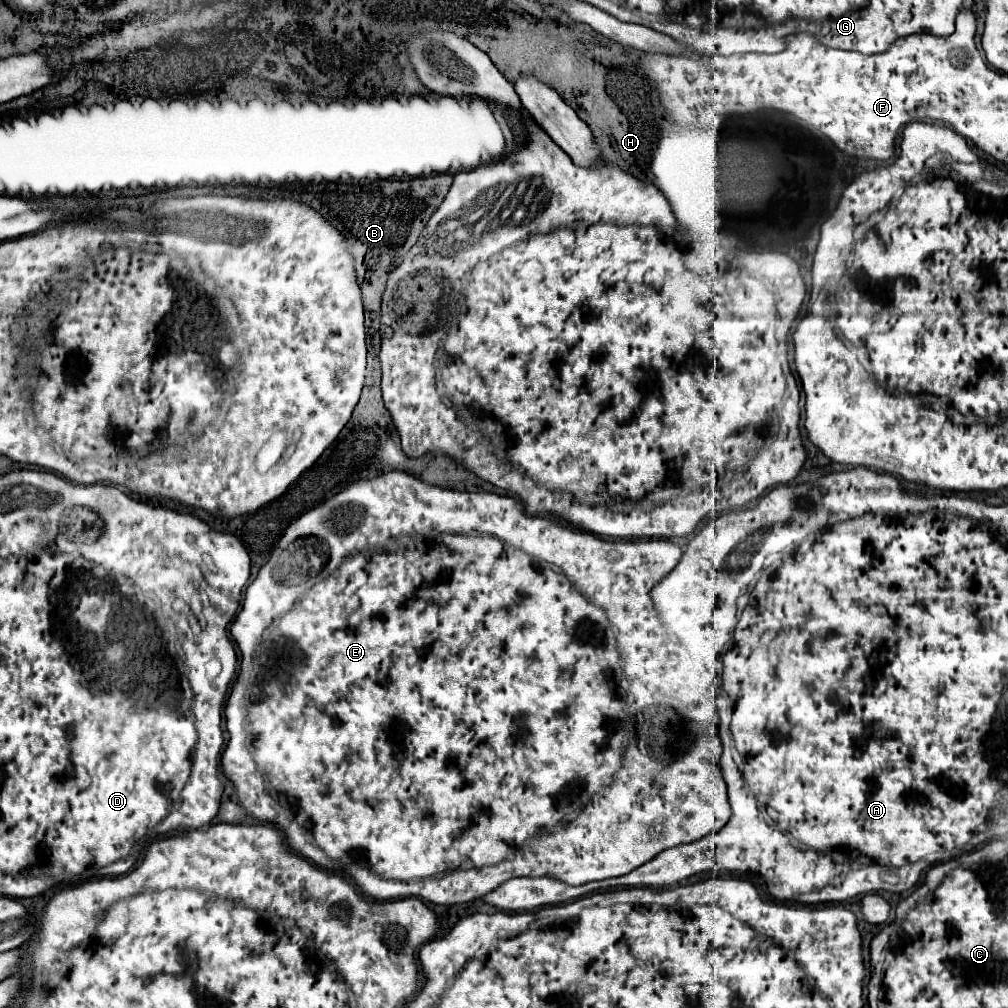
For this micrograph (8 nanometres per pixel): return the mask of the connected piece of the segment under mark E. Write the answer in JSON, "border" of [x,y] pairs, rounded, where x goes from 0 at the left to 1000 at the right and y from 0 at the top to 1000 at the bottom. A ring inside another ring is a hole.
{"border":[[[388,467],[388,469],[384,469],[384,471],[378,471],[378,473],[374,473],[374,475],[366,475],[366,477],[354,477],[354,479],[350,479],[350,481],[346,481],[346,483],[344,483],[344,485],[342,485],[342,487],[338,487],[338,489],[334,489],[334,491],[330,491],[330,493],[328,493],[328,495],[326,495],[326,497],[322,497],[322,499],[318,499],[318,501],[316,501],[316,503],[313,503],[313,505],[309,505],[309,507],[305,507],[305,509],[303,509],[303,511],[299,511],[299,513],[297,513],[297,515],[295,515],[295,517],[293,517],[293,519],[289,519],[289,521],[287,521],[287,523],[285,523],[285,527],[283,527],[283,531],[281,531],[281,533],[279,533],[279,535],[277,535],[277,539],[275,539],[275,543],[273,543],[273,547],[271,547],[271,551],[269,551],[269,555],[267,555],[267,557],[265,557],[265,559],[263,559],[263,561],[261,561],[261,563],[259,563],[259,566],[257,566],[257,570],[255,570],[255,574],[253,574],[253,576],[251,576],[251,578],[249,578],[249,580],[247,580],[247,582],[245,582],[245,586],[243,586],[243,596],[241,596],[241,602],[239,602],[239,606],[237,606],[237,610],[235,610],[235,612],[233,612],[233,616],[231,616],[231,620],[228,620],[228,623],[227,623],[227,625],[228,625],[228,628],[229,628],[229,630],[231,630],[231,634],[233,634],[233,636],[234,636],[234,638],[235,638],[235,640],[237,640],[237,644],[239,644],[239,651],[240,651],[240,655],[239,655],[239,665],[238,665],[238,669],[237,669],[237,670],[236,670],[236,672],[235,672],[235,674],[234,674],[234,678],[233,678],[233,679],[232,679],[232,681],[231,681],[231,688],[229,688],[229,693],[227,693],[227,697],[225,697],[225,701],[223,701],[223,709],[225,709],[225,725],[227,725],[227,729],[229,729],[229,733],[227,733],[227,737],[225,737],[225,741],[223,741],[223,745],[221,745],[221,751],[219,751],[219,759],[221,759],[221,765],[223,765],[223,769],[225,769],[225,771],[227,771],[227,773],[229,773],[229,775],[231,775],[231,779],[233,779],[233,783],[235,783],[235,791],[237,791],[237,797],[239,797],[239,799],[241,799],[241,801],[243,801],[243,803],[245,803],[245,805],[247,805],[247,807],[249,807],[249,809],[251,809],[251,812],[252,812],[252,813],[253,813],[253,814],[255,814],[255,815],[258,815],[258,816],[262,816],[262,814],[263,814],[263,816],[271,816],[271,818],[275,818],[275,820],[277,820],[277,822],[281,822],[281,824],[283,824],[283,830],[285,830],[285,836],[287,836],[287,838],[289,838],[289,842],[293,842],[293,844],[295,844],[295,846],[299,846],[299,848],[301,848],[301,850],[303,850],[303,852],[309,852],[309,854],[313,854],[313,856],[314,856],[314,858],[318,858],[318,860],[320,860],[320,862],[328,862],[328,864],[330,864],[330,862],[334,862],[334,860],[332,860],[332,854],[330,854],[330,852],[336,852],[336,854],[338,854],[338,856],[340,856],[340,858],[346,858],[346,862],[342,862],[342,860],[340,860],[340,862],[336,862],[336,864],[340,864],[340,866],[342,866],[342,868],[346,868],[346,870],[348,870],[348,872],[350,872],[350,874],[352,874],[352,878],[354,878],[354,880],[356,880],[356,884],[358,884],[358,886],[360,886],[360,888],[364,888],[364,890],[370,890],[370,892],[376,892],[376,894],[386,894],[386,892],[400,892],[400,890],[416,890],[416,892],[420,892],[420,894],[424,894],[424,896],[432,896],[432,898],[451,898],[451,896],[463,896],[463,894],[471,894],[471,892],[477,892],[477,890],[479,890],[479,888],[483,888],[483,886],[487,886],[487,884],[489,884],[489,882],[493,882],[493,880],[495,880],[495,878],[499,878],[499,876],[501,876],[501,874],[505,874],[505,872],[509,872],[509,870],[537,870],[537,868],[545,868],[545,870],[551,870],[551,872],[555,872],[555,874],[561,874],[561,876],[564,876],[564,878],[578,878],[578,876],[584,876],[584,874],[596,874],[596,872],[604,872],[604,870],[616,870],[616,868],[622,868],[622,866],[626,866],[626,864],[628,864],[628,862],[632,862],[632,860],[636,860],[636,858],[640,858],[640,856],[642,856],[642,854],[646,854],[646,852],[650,852],[650,850],[652,850],[652,848],[654,848],[654,846],[656,846],[656,844],[660,844],[660,842],[666,842],[666,840],[670,840],[670,838],[676,838],[676,836],[688,836],[688,834],[689,834],[689,832],[695,832],[695,830],[699,830],[699,828],[703,828],[703,826],[707,826],[707,824],[711,824],[711,822],[715,822],[715,820],[717,820],[717,818],[719,818],[719,816],[721,816],[721,814],[723,814],[723,809],[725,809],[725,803],[723,803],[723,797],[721,797],[721,779],[719,779],[719,775],[717,775],[717,769],[715,769],[715,763],[713,763],[713,759],[711,759],[711,757],[707,757],[707,755],[705,755],[705,743],[703,743],[703,733],[705,733],[705,727],[703,727],[703,725],[701,725],[701,721],[699,721],[699,719],[697,719],[697,717],[695,717],[695,715],[697,715],[697,711],[695,711],[695,709],[628,709],[628,703],[636,703],[636,699],[646,699],[646,701],[666,701],[666,703],[697,703],[697,697],[699,697],[699,693],[703,693],[703,688],[705,688],[705,684],[703,684],[703,682],[705,682],[705,678],[707,678],[707,676],[703,676],[703,672],[701,672],[701,666],[699,666],[699,662],[697,662],[697,660],[695,660],[695,658],[693,658],[693,656],[689,656],[689,654],[688,654],[688,652],[686,652],[686,648],[684,648],[684,646],[682,646],[682,644],[680,644],[680,642],[678,642],[678,640],[676,640],[676,638],[674,638],[674,634],[672,634],[672,632],[670,632],[670,630],[668,630],[668,628],[666,628],[666,626],[664,626],[664,624],[662,624],[662,622],[660,622],[660,618],[658,618],[658,616],[656,616],[656,612],[654,612],[654,608],[652,608],[652,606],[650,606],[650,602],[648,602],[648,598],[646,598],[646,592],[644,592],[644,586],[646,586],[646,584],[648,584],[648,582],[650,582],[650,580],[652,580],[652,578],[654,578],[654,576],[656,576],[656,574],[658,574],[658,572],[660,572],[660,570],[662,570],[662,568],[664,568],[664,566],[668,566],[668,563],[670,563],[670,561],[672,561],[672,557],[674,557],[674,555],[676,555],[676,549],[678,549],[678,547],[676,547],[676,543],[674,543],[674,541],[672,541],[672,539],[668,539],[668,537],[664,537],[664,535],[652,535],[652,537],[600,537],[600,535],[596,535],[596,533],[590,533],[590,531],[588,531],[588,529],[584,529],[584,527],[574,527],[574,525],[572,525],[572,523],[566,523],[566,521],[564,521],[564,519],[561,519],[561,517],[557,517],[557,515],[555,515],[555,517],[553,517],[553,515],[549,515],[549,513],[547,513],[547,511],[545,511],[545,513],[539,513],[539,511],[525,511],[525,509],[521,509],[521,507],[519,507],[519,501],[517,501],[517,499],[515,499],[515,497],[513,497],[513,495],[507,495],[507,493],[499,493],[499,491],[491,491],[491,489],[457,489],[457,487],[447,487],[447,485],[438,485],[438,483],[430,483],[430,481],[424,481],[424,479],[420,479],[420,477],[416,477],[416,475],[412,475],[412,473],[408,473],[408,471],[404,471],[404,469],[398,469],[398,467]],[[445,529],[481,529],[481,531],[487,531],[487,533],[481,533],[481,531],[445,531]],[[282,634],[283,634],[283,635],[284,635],[284,636],[292,636],[292,637],[293,637],[293,638],[295,638],[295,642],[297,642],[297,644],[299,644],[299,646],[301,646],[301,650],[303,650],[303,654],[301,654],[301,658],[299,658],[299,662],[295,662],[295,666],[293,666],[293,670],[291,670],[291,668],[287,668],[287,670],[283,670],[283,672],[281,672],[281,670],[265,670],[265,666],[263,666],[263,668],[261,668],[261,667],[260,667],[260,663],[261,663],[261,661],[262,661],[262,660],[263,660],[263,659],[264,659],[264,658],[265,658],[265,655],[266,655],[266,649],[267,649],[267,647],[266,647],[266,642],[269,642],[269,641],[271,641],[271,640],[272,640],[272,639],[276,639],[276,640],[281,640],[281,639],[282,639]],[[612,648],[614,648],[614,649],[615,649],[615,656],[616,656],[616,662],[617,662],[617,666],[618,666],[618,667],[617,667],[617,668],[616,668],[616,670],[615,670],[615,671],[614,671],[614,672],[613,672],[613,674],[612,674],[612,675],[611,675],[611,677],[612,677],[612,680],[613,680],[613,681],[612,681],[612,682],[610,682],[610,676],[608,676],[608,668],[610,668],[610,664],[612,664],[612,662],[614,662],[614,650],[612,650]],[[625,710],[630,710],[630,726],[629,726],[629,727],[627,727],[627,729],[626,729],[626,723],[625,723],[625,722],[624,722],[624,721],[623,721],[623,719],[622,719],[622,718],[621,718],[621,717],[620,717],[620,716],[622,716],[622,715],[623,715],[623,714],[624,714],[624,711],[625,711]],[[602,711],[620,711],[620,713],[618,713],[618,722],[619,722],[619,724],[620,724],[620,726],[621,726],[621,730],[620,730],[620,732],[619,732],[619,735],[618,735],[618,741],[619,741],[619,749],[618,749],[618,753],[616,753],[616,761],[615,761],[615,763],[614,763],[614,765],[612,765],[612,767],[610,767],[610,769],[608,769],[608,775],[596,775],[596,779],[594,779],[594,783],[588,783],[588,785],[592,785],[592,787],[586,787],[586,785],[584,785],[584,783],[586,783],[586,781],[584,781],[584,779],[582,779],[582,773],[580,773],[580,771],[584,771],[584,769],[586,769],[586,767],[590,767],[590,765],[592,765],[592,760],[593,760],[593,759],[594,759],[594,757],[593,757],[593,756],[594,756],[594,755],[592,755],[592,753],[594,753],[594,751],[596,751],[596,733],[600,733],[600,725],[602,725],[602,717],[600,717],[600,713],[602,713]],[[574,753],[583,753],[583,755],[582,755],[582,763],[578,763],[578,761],[574,761]],[[281,791],[287,791],[287,795],[291,795],[291,791],[295,791],[295,793],[297,793],[297,811],[299,811],[299,814],[303,814],[303,816],[305,816],[305,818],[307,818],[307,822],[309,822],[309,826],[311,826],[311,832],[313,832],[313,836],[314,836],[314,838],[316,838],[316,840],[314,840],[314,838],[311,838],[311,832],[309,832],[309,830],[307,830],[307,826],[305,826],[305,824],[303,824],[303,822],[301,822],[301,820],[299,820],[299,818],[297,818],[297,816],[295,816],[295,814],[293,814],[293,811],[291,811],[291,807],[289,807],[289,805],[291,805],[291,801],[289,801],[289,803],[281,803],[281,801],[279,801],[279,799],[277,799],[277,797],[279,797],[279,795],[281,795]],[[541,826],[545,826],[545,830],[537,830],[537,834],[525,834],[525,832],[529,832],[529,830],[535,830],[535,828],[541,828]]]}

